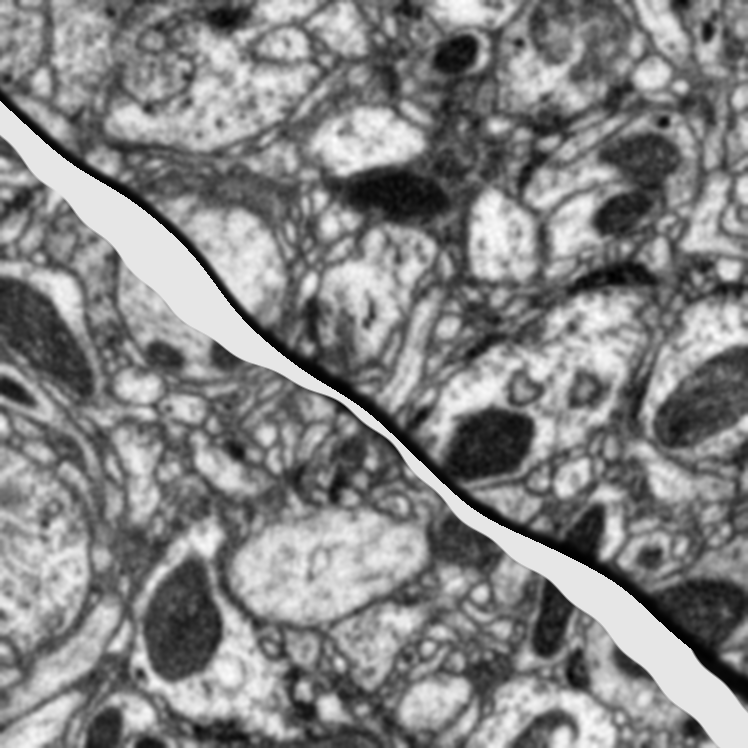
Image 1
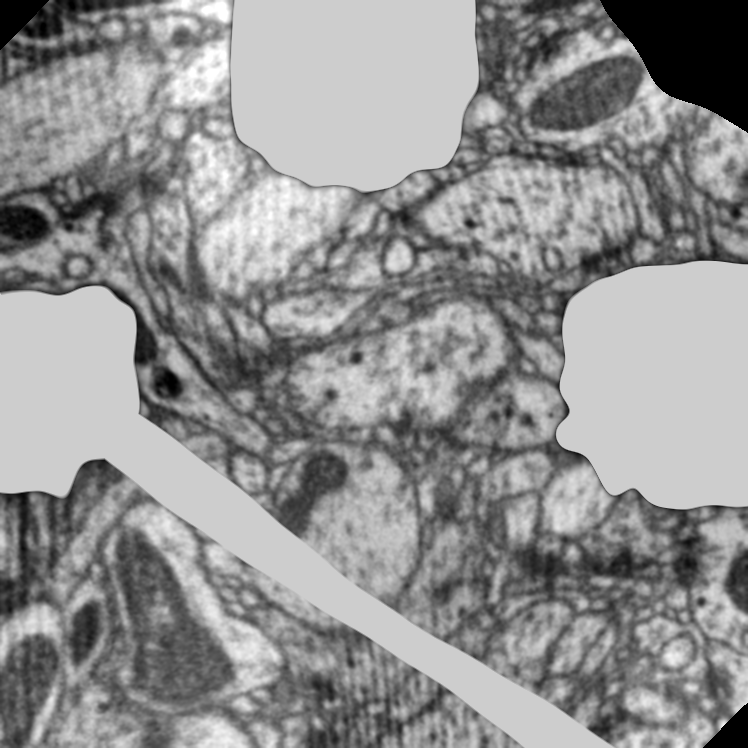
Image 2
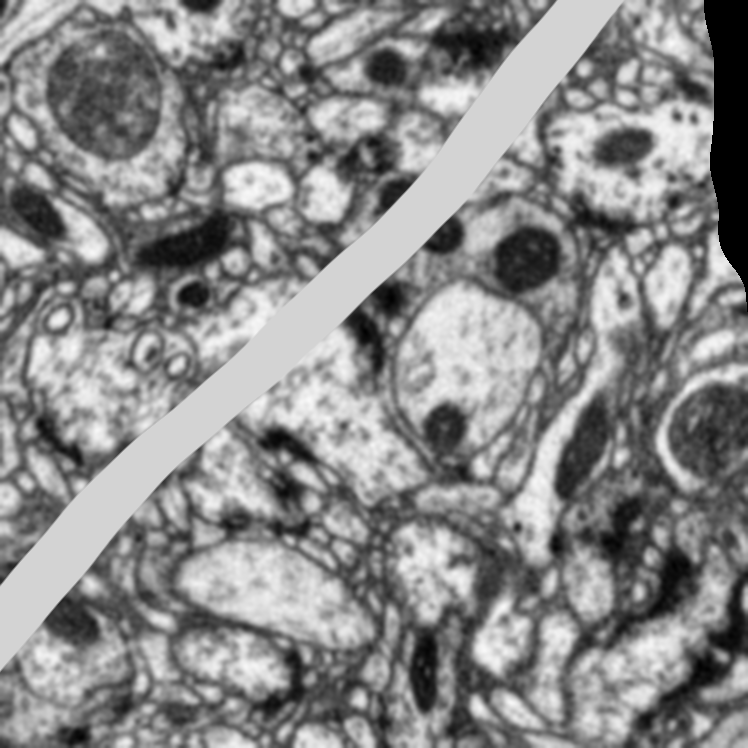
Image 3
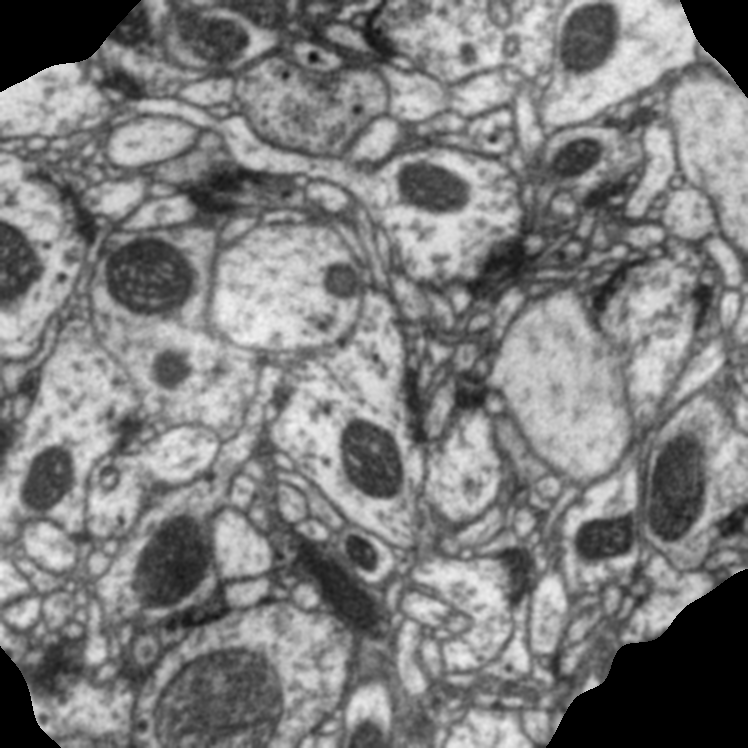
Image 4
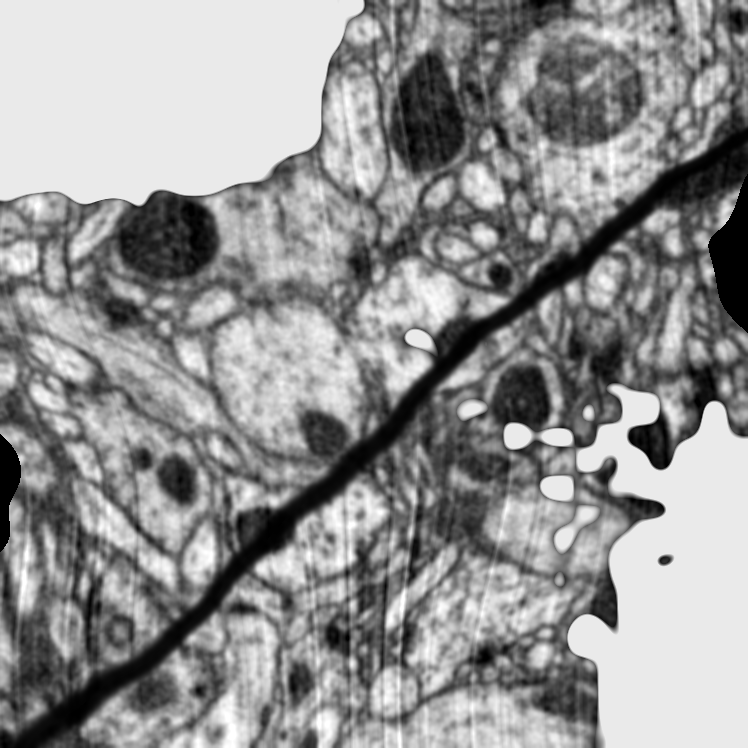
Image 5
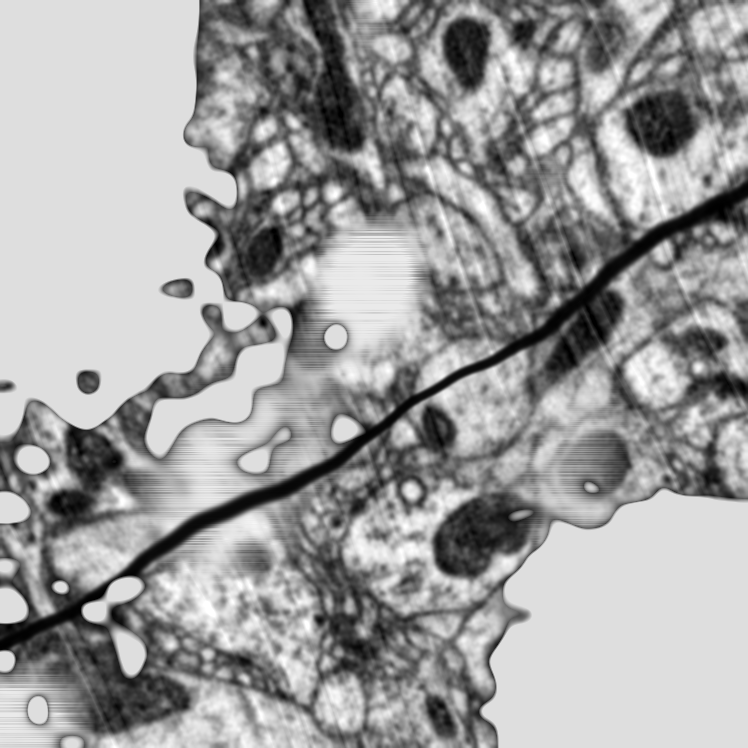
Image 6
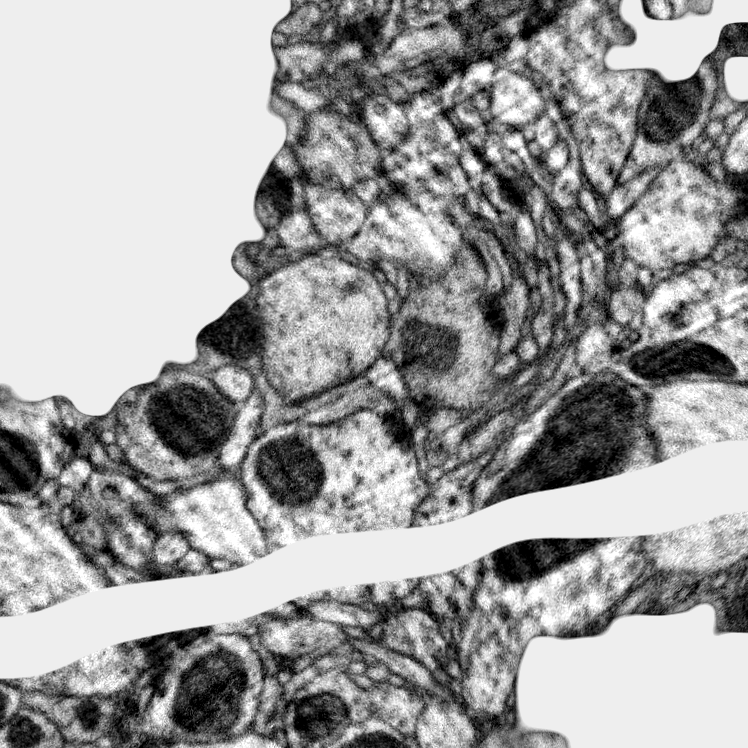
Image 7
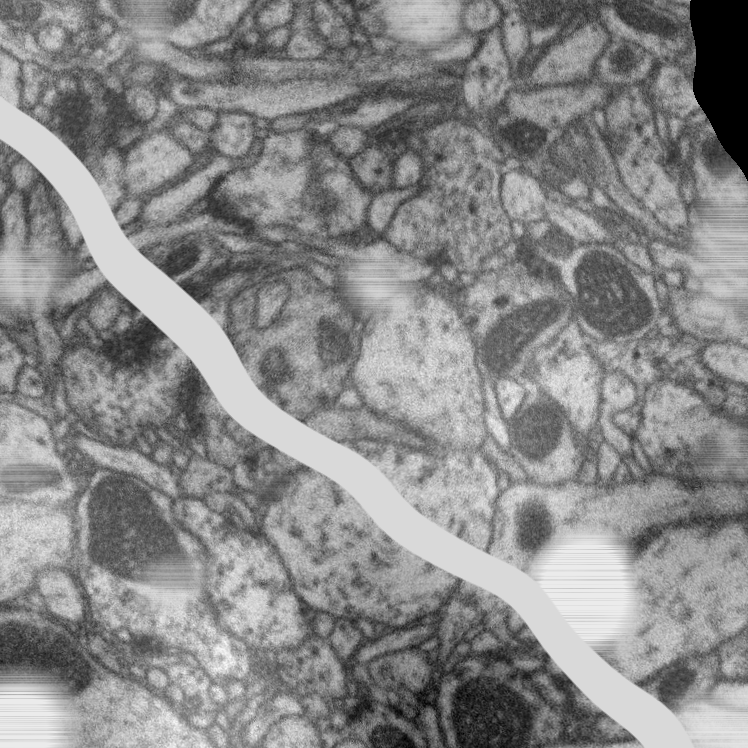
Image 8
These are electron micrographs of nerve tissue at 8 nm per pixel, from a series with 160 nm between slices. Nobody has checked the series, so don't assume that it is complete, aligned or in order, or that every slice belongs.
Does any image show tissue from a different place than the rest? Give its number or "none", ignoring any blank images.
none

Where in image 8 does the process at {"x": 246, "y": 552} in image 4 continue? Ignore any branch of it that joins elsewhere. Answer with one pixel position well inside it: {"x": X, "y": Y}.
{"x": 154, "y": 161}

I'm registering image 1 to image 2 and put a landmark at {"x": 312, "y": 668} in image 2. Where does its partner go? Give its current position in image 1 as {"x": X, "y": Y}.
{"x": 99, "y": 244}

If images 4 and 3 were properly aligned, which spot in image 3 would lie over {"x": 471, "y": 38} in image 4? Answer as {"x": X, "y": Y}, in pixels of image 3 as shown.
{"x": 588, "y": 708}

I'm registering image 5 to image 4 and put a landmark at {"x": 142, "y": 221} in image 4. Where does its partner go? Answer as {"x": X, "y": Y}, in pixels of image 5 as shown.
{"x": 86, "y": 275}

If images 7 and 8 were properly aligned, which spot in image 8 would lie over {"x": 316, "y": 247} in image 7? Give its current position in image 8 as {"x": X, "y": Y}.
{"x": 427, "y": 273}

